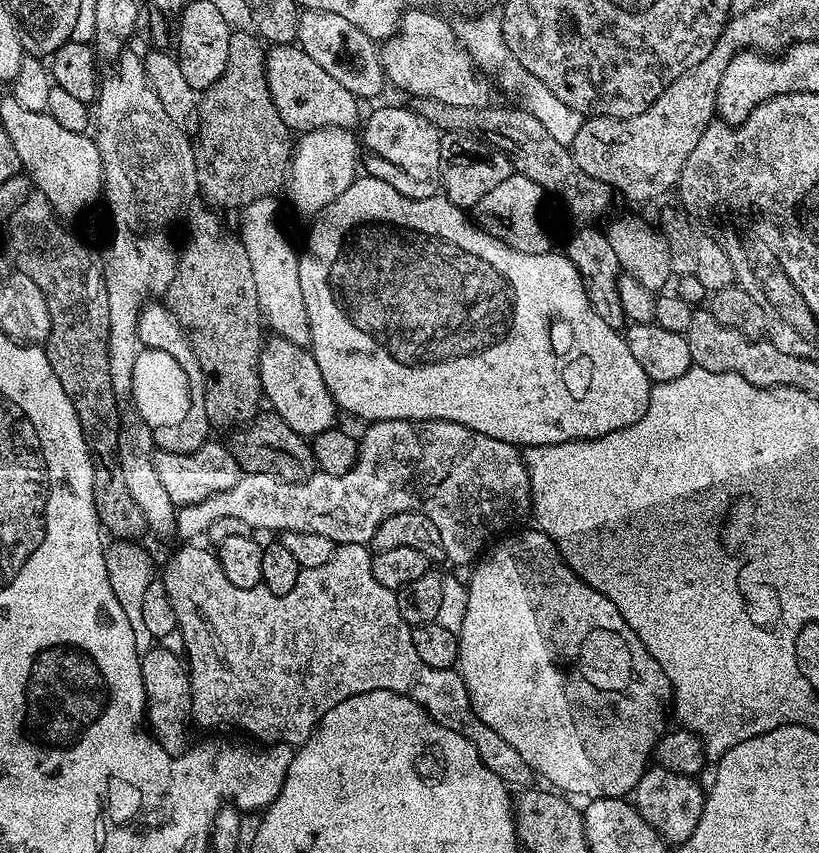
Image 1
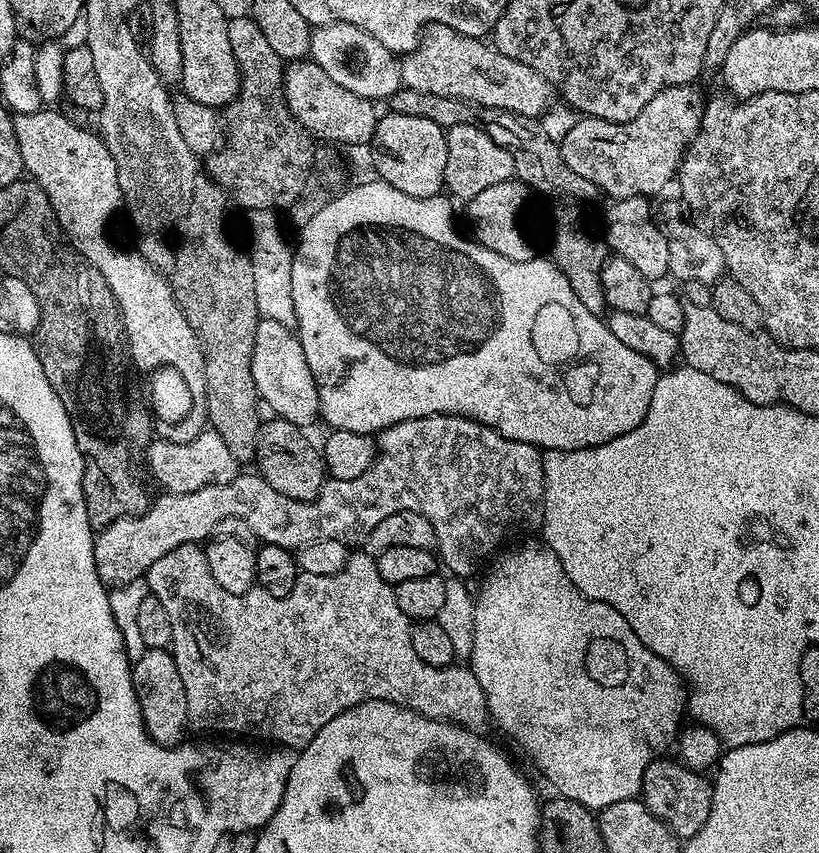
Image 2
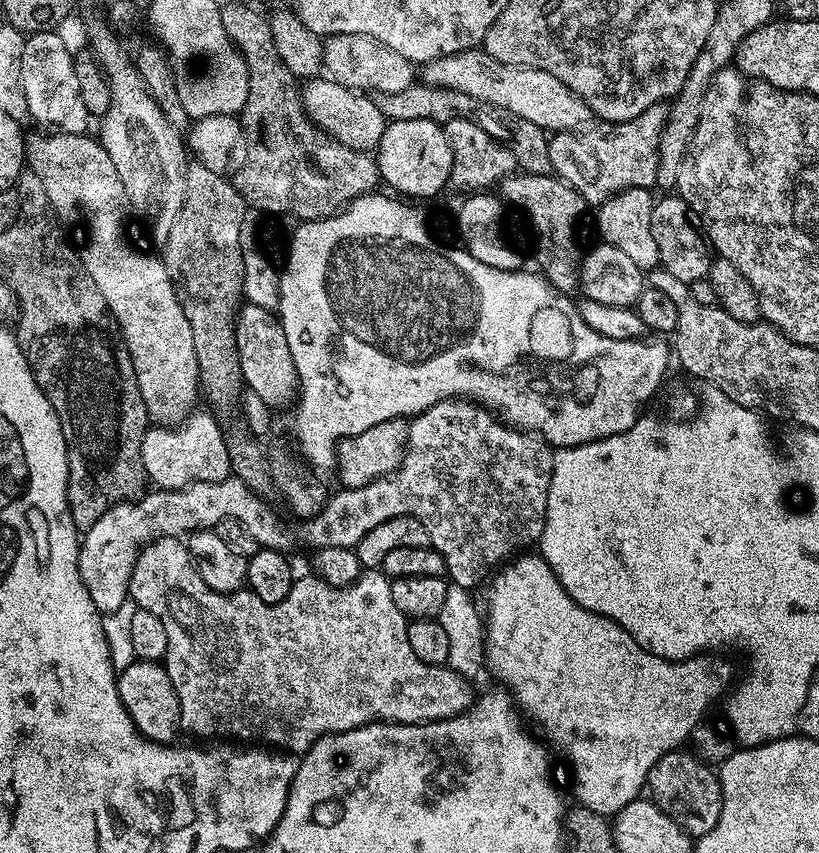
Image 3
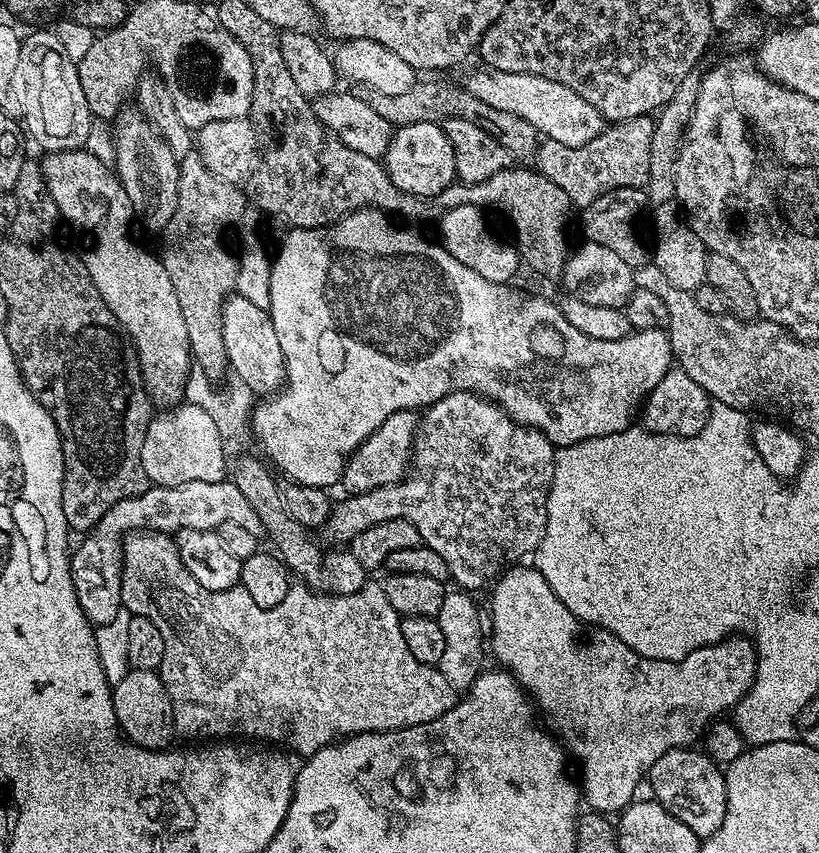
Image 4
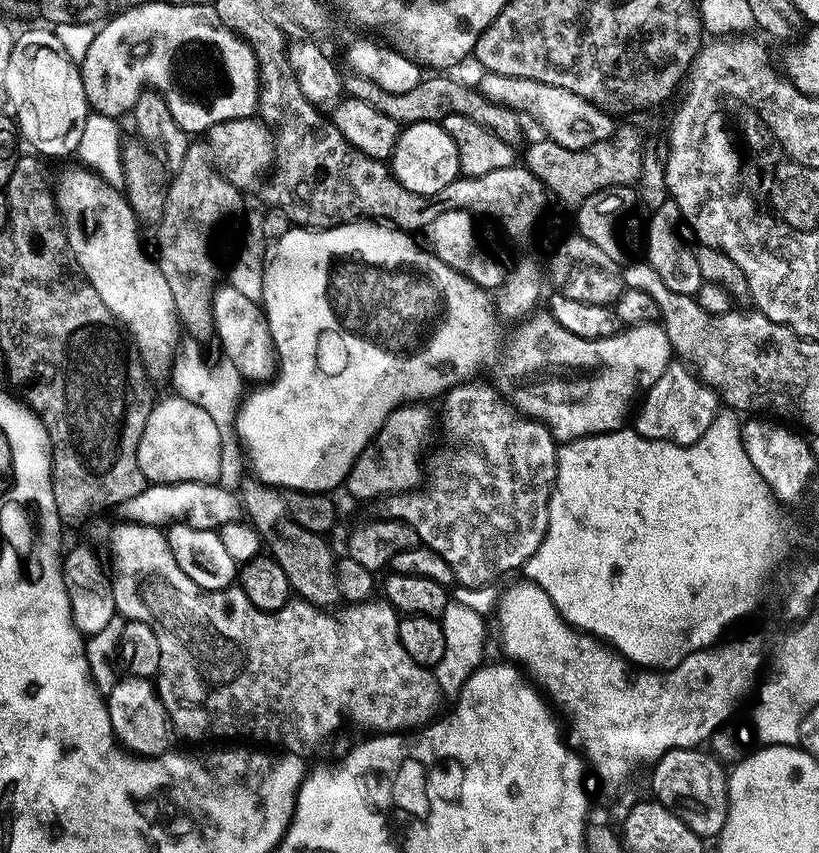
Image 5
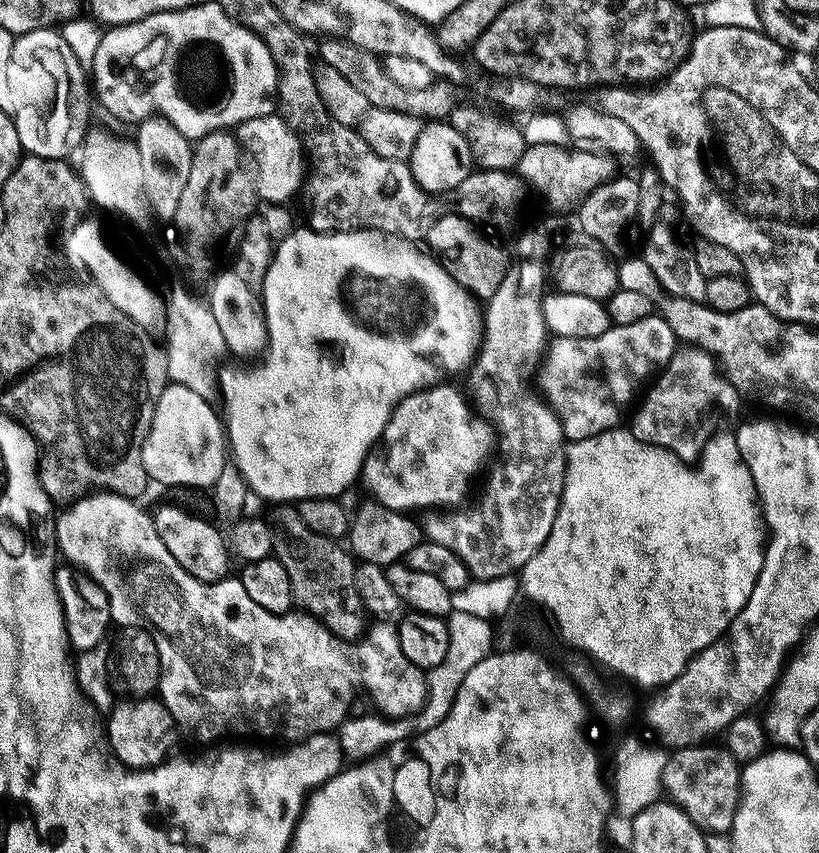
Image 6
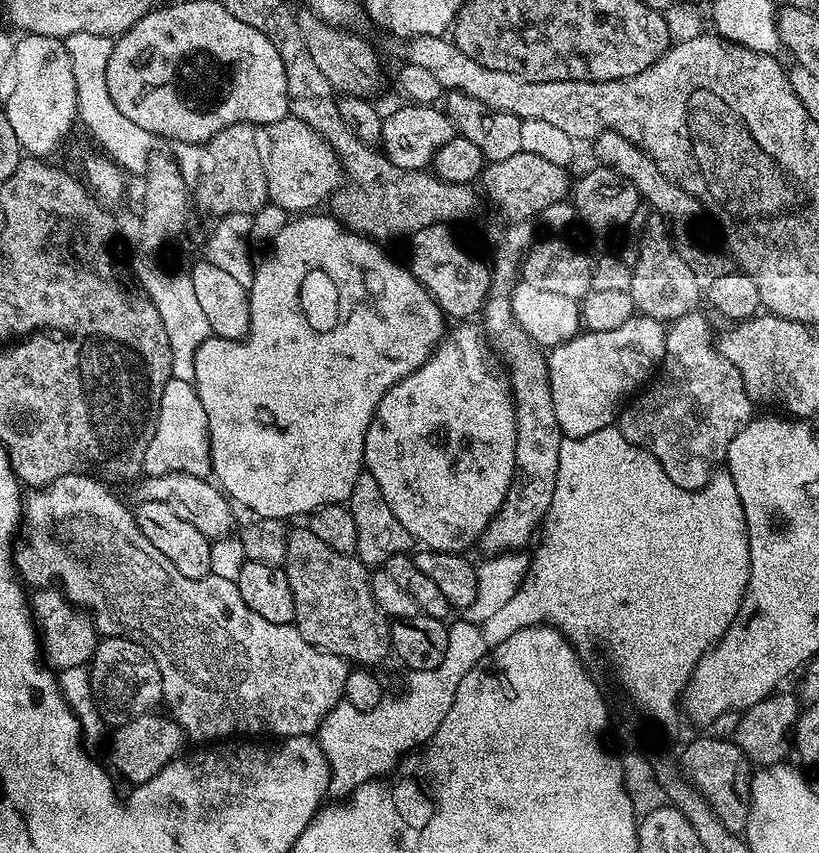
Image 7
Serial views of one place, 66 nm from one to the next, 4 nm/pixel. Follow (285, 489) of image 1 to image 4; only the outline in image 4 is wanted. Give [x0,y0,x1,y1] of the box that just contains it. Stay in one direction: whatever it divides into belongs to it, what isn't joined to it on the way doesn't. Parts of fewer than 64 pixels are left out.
[69,391,556,622]

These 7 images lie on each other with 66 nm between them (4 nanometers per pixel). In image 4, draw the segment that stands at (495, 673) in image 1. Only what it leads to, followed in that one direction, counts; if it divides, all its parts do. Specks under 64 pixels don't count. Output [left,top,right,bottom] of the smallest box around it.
[490,566,756,814]

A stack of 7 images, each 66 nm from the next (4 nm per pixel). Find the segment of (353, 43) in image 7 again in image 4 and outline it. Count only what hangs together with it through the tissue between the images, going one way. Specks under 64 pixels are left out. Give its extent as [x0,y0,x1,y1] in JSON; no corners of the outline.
[363,79,538,166]

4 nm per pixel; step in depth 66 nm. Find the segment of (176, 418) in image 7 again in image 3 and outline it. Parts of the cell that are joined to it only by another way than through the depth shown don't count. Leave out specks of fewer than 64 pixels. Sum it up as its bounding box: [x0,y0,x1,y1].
[142,415,232,489]

